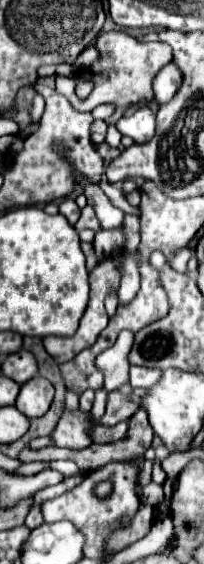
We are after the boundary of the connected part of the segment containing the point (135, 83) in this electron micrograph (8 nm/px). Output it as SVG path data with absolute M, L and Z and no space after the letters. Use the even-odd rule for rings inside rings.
M108 31L98 35L94 47L100 53L94 65L90 65L76 77L64 77L64 75L56 77L56 91L68 97L74 109L92 111L102 103L114 103L116 107L130 107L134 103L148 103L154 99L152 77L156 75L156 69L160 69L160 65L168 65L172 61L172 49L168 49L168 45L160 41L140 41L124 31ZM86 79L92 79L94 89L86 99L78 99L74 89L78 81L86 81Z

